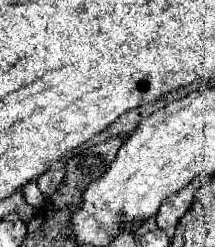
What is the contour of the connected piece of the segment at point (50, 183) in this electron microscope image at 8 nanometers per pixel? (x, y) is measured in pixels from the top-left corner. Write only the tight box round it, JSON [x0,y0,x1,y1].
[40,167,64,197]

